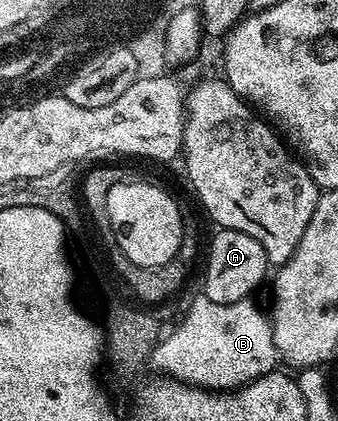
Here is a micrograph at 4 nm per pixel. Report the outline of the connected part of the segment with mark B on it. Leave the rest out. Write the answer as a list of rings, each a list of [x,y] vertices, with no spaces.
[[[197,295],[197,298],[190,303],[185,318],[166,337],[164,334],[158,340],[153,348],[151,365],[157,368],[158,374],[172,380],[214,391],[240,389],[242,385],[248,385],[250,381],[257,381],[260,377],[274,372],[278,368],[279,358],[273,342],[271,321],[266,310],[264,313],[255,302],[256,300],[246,299],[239,303],[211,303],[211,299]]]

